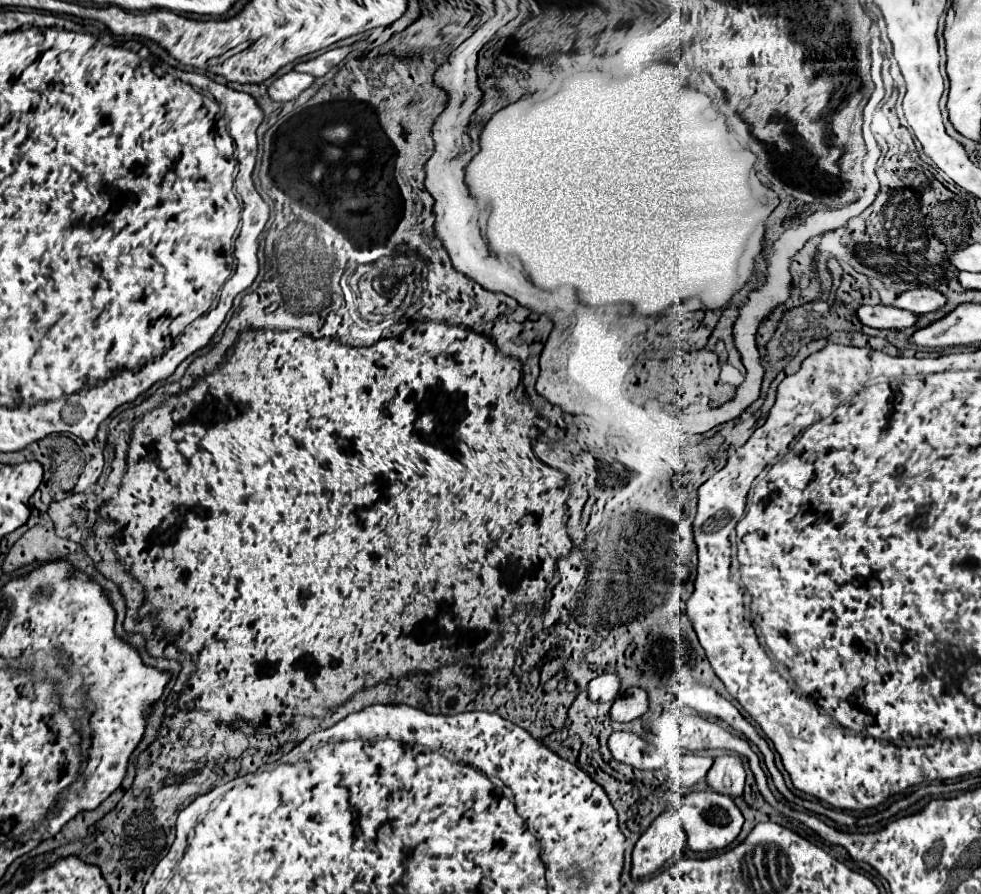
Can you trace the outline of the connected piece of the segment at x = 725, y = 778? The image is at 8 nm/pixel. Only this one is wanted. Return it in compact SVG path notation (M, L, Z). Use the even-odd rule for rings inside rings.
M733 755L717 757L711 769L707 771L705 783L715 793L723 793L733 799L741 797L745 785L745 769L741 765L741 759Z

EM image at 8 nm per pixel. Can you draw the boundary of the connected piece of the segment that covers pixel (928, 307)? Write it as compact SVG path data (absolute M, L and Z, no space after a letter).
M919 287L919 289L911 289L911 291L897 295L897 299L891 305L897 309L913 311L913 313L929 313L945 305L945 297L935 289Z

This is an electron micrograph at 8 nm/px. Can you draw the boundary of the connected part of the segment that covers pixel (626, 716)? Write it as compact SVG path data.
M631 687L613 701L609 713L613 721L631 721L641 717L647 711L647 707L647 693L641 687Z

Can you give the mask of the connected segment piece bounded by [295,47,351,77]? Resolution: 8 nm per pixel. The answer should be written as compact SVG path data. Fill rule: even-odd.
M335 47L335 49L329 49L309 61L303 61L303 63L297 63L295 65L295 71L299 73L309 73L313 77L323 77L329 69L337 67L345 57L347 53L351 51L351 47Z

